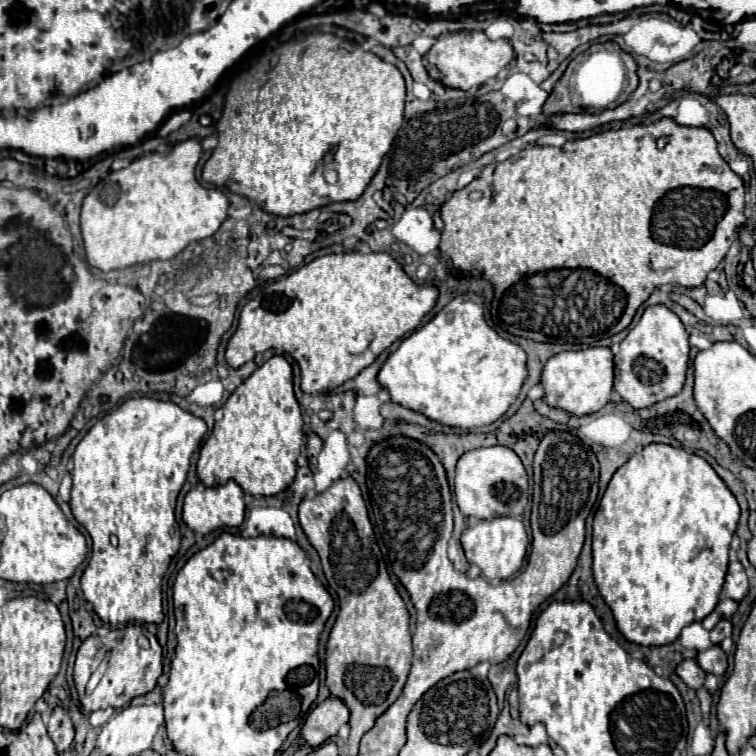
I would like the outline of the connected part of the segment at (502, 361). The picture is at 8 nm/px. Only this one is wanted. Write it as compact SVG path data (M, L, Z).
M476 293L458 295L426 325L414 329L406 339L402 339L400 347L388 355L376 375L380 387L388 391L390 401L422 413L430 421L460 429L490 425L508 411L526 379L526 353L520 349L520 345L500 337L486 325L482 307L484 301Z

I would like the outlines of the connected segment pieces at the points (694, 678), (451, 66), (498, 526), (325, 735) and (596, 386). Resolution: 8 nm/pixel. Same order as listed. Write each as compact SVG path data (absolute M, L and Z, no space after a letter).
M684 659L678 667L676 667L678 677L692 689L700 689L704 685L704 669L696 663L696 659Z
M484 31L454 33L454 35L438 37L426 55L426 61L442 73L440 81L446 87L456 87L456 89L464 89L464 91L478 87L484 81L496 77L512 59L514 59L514 49L512 49L510 41L508 39L492 41L486 37Z
M494 517L488 521L480 521L472 527L468 527L460 543L464 547L466 559L470 565L478 565L482 571L482 577L486 579L508 579L512 577L520 567L526 557L526 547L528 547L528 535L520 519L512 517Z
M330 697L308 713L302 725L302 739L306 741L308 747L318 747L326 739L334 737L340 725L348 723L348 717L350 717L348 707L340 699Z
M588 347L580 351L564 351L552 355L540 375L540 383L544 385L544 403L550 407L558 407L576 417L592 415L600 411L612 393L614 381L614 361L612 351L608 347Z

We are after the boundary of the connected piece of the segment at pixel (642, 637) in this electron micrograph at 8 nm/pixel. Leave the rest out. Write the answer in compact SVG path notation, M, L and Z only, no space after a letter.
M650 443L648 447L642 449L642 453L632 455L610 479L608 489L600 501L600 507L594 515L594 533L592 533L592 569L596 587L602 595L602 599L606 601L606 605L612 609L616 625L620 629L620 633L638 645L666 645L672 643L674 639L678 639L682 627L686 627L692 621L702 621L718 603L720 591L722 591L722 583L726 577L726 569L728 569L728 547L732 541L732 535L736 531L736 523L740 517L740 507L734 499L734 495L730 493L730 489L726 487L726 483L716 475L716 471L706 463L706 459L688 453L680 447L672 447L672 445L664 445L664 443Z

